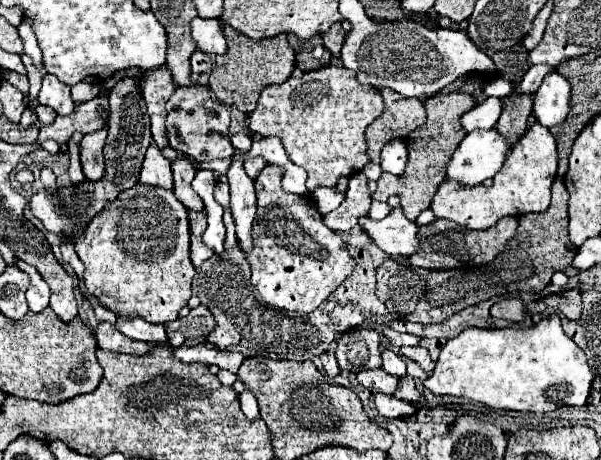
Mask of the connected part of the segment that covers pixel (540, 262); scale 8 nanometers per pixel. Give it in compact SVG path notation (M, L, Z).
M561 178L555 180L551 192L553 198L549 210L545 210L543 214L519 216L517 234L505 244L503 252L499 252L499 256L489 266L463 270L423 270L399 264L389 258L377 268L377 298L399 320L419 324L441 324L453 314L461 312L463 308L479 304L493 296L509 296L521 290L541 292L551 282L551 276L557 270L565 272L567 276L579 274L579 270L571 266L571 260L577 254L577 246L573 246L569 240L569 192Z

